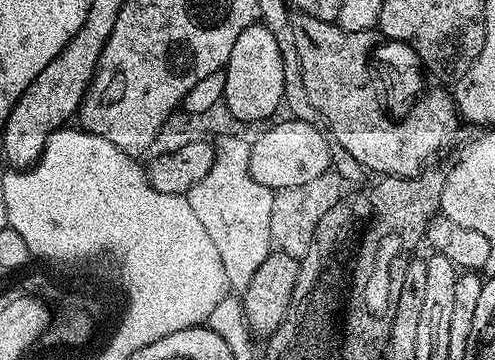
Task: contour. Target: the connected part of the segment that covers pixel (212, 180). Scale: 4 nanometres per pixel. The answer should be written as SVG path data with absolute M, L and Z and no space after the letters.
M234 135L215 139L216 162L187 192L188 206L194 208L194 216L202 223L202 228L214 240L218 256L222 256L222 266L226 268L226 278L233 291L242 292L250 284L258 264L266 260L273 249L271 244L271 212L273 191L267 190L258 180L250 176L248 161L251 145Z

